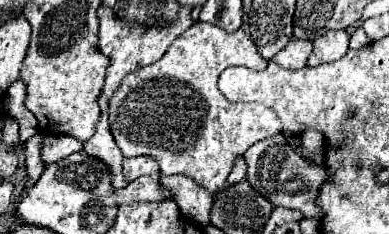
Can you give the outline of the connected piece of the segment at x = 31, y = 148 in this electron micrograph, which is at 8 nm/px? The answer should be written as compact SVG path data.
M36 134L30 138L30 142L26 144L26 168L28 168L28 188L30 184L34 184L34 180L38 180L38 176L42 174L44 170L44 164L42 164L42 158L38 156L38 144L44 140L44 134Z

